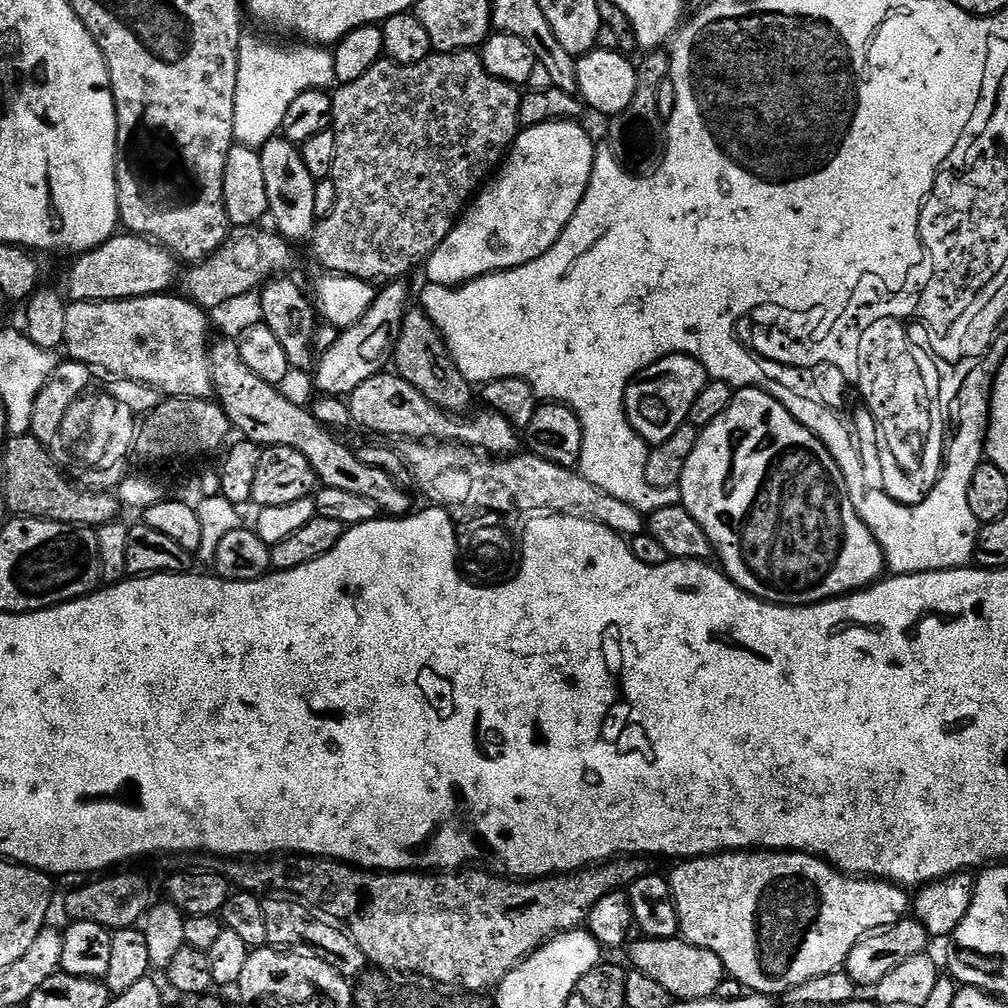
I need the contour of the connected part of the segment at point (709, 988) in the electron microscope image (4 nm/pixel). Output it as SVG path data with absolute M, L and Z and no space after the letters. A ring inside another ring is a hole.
M636 938L631 941L627 952L632 959L631 967L635 971L646 974L646 978L654 978L654 982L658 982L662 990L672 995L673 1001L704 1000L707 996L714 996L719 984L726 979L718 954L694 946L683 938L670 940Z

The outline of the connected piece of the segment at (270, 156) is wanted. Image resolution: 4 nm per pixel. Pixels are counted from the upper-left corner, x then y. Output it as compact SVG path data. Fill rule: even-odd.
M273 138L259 149L262 158L262 175L266 177L266 198L268 199L268 210L278 222L278 233L289 242L296 240L307 241L311 237L313 228L318 223L318 217L314 214L314 190L317 181L312 179L310 170L306 170L306 162L302 158L299 147L283 138Z

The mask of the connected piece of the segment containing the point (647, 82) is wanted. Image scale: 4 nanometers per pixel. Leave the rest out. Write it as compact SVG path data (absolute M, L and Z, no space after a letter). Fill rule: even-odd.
M652 50L645 56L648 57L636 64L636 89L630 106L607 121L607 151L614 154L623 171L631 172L633 176L650 176L659 170L666 147L666 120L663 115L660 117L660 87L663 84L665 87L670 76L670 56L664 50Z

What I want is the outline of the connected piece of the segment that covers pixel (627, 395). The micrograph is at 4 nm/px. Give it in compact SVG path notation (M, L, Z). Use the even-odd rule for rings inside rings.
M667 356L662 358L657 364L652 364L646 371L641 372L624 392L624 411L628 414L630 426L649 446L666 442L666 438L670 438L670 434L674 434L674 430L678 430L678 426L688 423L690 406L694 406L694 398L698 398L698 394L702 394L702 390L709 383L708 372L693 356Z

